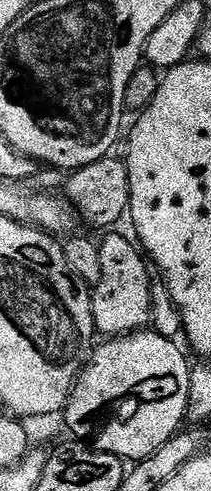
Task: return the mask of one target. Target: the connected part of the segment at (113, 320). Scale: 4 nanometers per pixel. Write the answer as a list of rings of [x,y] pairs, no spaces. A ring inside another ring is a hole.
[[[111,234],[99,242],[101,280],[93,288],[91,307],[95,317],[95,329],[100,335],[107,334],[103,336],[133,334],[136,330],[144,329],[151,321],[153,274],[149,269],[148,259],[141,253],[140,247],[130,237],[128,238],[123,234]]]

